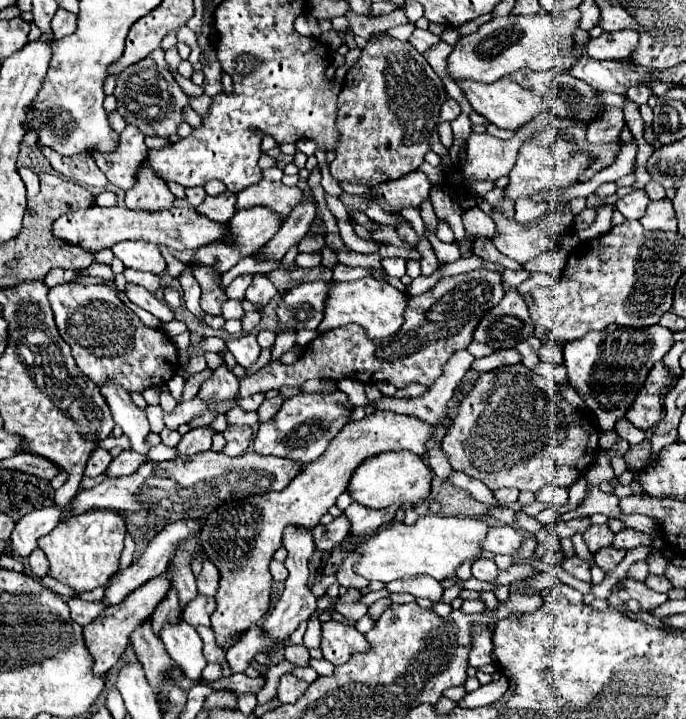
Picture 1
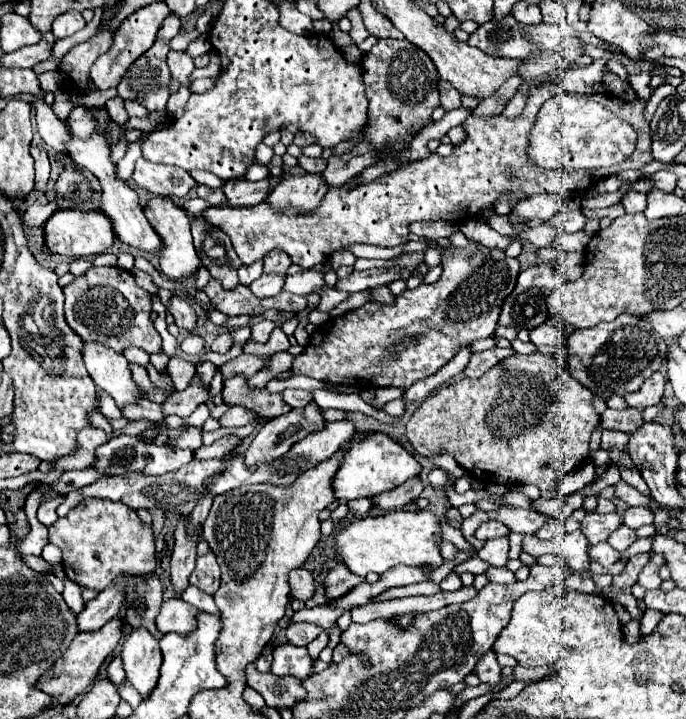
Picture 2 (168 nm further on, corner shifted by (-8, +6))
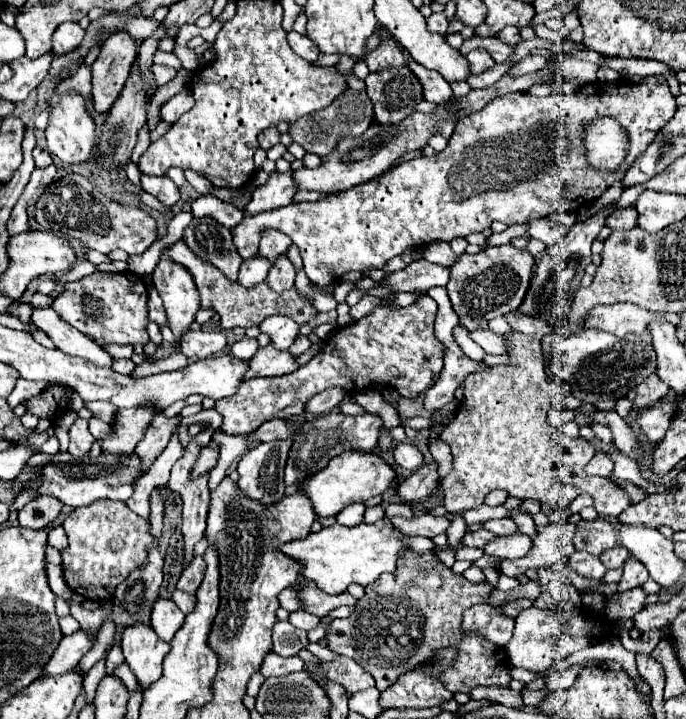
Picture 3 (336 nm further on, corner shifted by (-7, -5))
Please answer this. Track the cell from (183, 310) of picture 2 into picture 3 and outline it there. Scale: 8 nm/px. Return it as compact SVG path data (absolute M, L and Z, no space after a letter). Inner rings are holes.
M188 331L182 337L180 351L186 357L204 359L210 355L218 355L228 349L228 337L222 331Z

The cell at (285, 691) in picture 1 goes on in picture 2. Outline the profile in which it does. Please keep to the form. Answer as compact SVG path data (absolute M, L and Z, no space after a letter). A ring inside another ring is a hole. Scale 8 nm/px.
M277 644L273 650L273 666L271 672L277 676L295 676L299 680L305 680L311 676L311 664L313 660L309 658L307 648L299 648L293 644Z

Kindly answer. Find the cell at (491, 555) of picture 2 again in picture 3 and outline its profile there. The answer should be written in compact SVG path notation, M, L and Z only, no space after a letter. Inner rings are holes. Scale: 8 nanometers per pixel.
M518 533L518 535L494 537L490 543L486 543L484 553L500 559L518 559L524 557L530 547L532 547L532 539L524 533Z

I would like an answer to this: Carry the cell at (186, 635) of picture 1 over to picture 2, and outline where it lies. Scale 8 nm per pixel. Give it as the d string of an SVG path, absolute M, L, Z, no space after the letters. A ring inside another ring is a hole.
M171 598L167 602L163 602L161 612L157 616L157 628L163 634L179 634L179 636L191 636L191 632L195 632L195 616L199 614L199 610L183 600Z

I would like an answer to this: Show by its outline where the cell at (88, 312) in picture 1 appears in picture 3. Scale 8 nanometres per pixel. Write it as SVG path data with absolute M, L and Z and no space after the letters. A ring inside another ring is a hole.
M94 271L80 281L66 283L62 293L52 301L52 309L84 335L106 343L146 345L148 325L148 289L142 277L134 273L100 273Z

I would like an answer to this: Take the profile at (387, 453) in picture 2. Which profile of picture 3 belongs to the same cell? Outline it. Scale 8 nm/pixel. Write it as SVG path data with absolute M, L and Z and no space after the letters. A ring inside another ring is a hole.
M344 451L336 455L322 471L304 479L298 489L310 499L318 517L336 517L350 503L364 503L374 495L382 495L394 479L394 469L374 453L362 451Z

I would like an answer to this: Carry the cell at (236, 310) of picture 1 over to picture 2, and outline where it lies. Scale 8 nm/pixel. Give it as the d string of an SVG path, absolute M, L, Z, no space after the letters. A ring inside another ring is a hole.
M263 274L259 280L249 284L249 288L257 298L267 298L267 296L277 296L283 288L283 282L285 282L285 278L281 278L277 274L269 274L269 276Z

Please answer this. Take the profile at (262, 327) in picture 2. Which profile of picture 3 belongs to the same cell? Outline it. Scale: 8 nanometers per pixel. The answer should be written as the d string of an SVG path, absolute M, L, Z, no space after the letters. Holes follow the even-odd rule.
M274 315L274 317L268 317L266 321L262 321L260 331L270 335L272 345L276 349L288 349L294 343L294 339L298 337L300 325L286 315Z

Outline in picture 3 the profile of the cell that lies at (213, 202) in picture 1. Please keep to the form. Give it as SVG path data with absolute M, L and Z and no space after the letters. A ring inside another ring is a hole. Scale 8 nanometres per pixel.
M274 171L270 175L268 183L254 191L252 201L246 205L244 211L250 213L250 215L256 215L256 213L262 213L262 211L272 211L272 209L290 205L296 191L298 189L296 189L292 171L286 171L286 173Z

